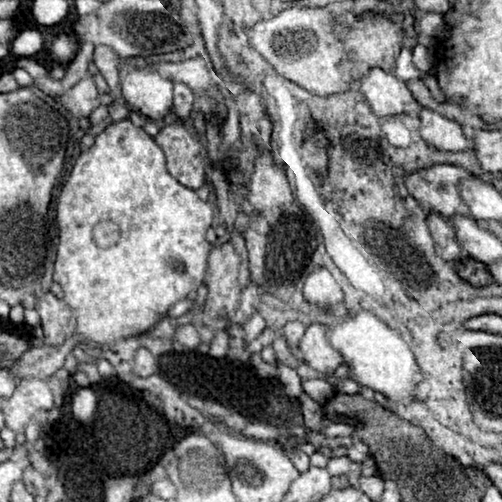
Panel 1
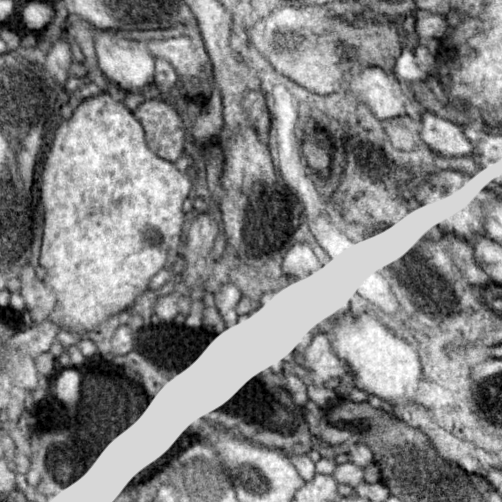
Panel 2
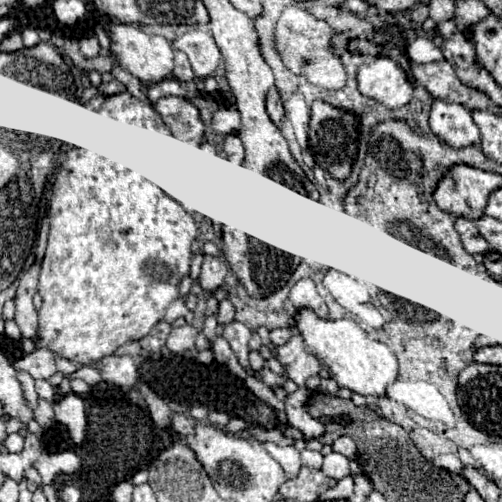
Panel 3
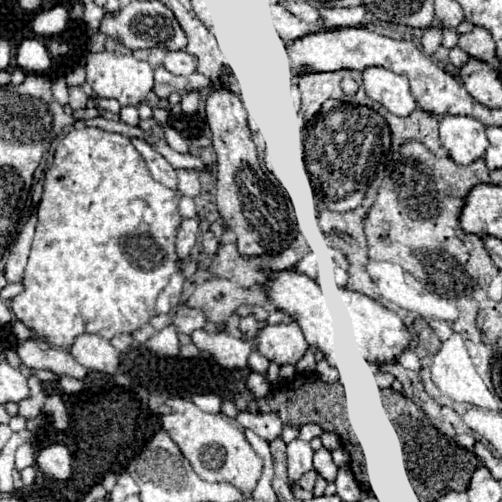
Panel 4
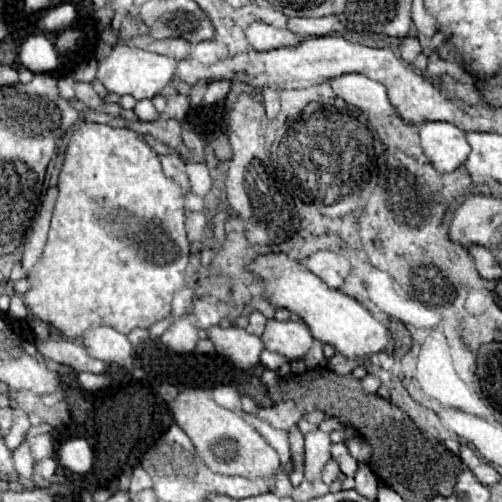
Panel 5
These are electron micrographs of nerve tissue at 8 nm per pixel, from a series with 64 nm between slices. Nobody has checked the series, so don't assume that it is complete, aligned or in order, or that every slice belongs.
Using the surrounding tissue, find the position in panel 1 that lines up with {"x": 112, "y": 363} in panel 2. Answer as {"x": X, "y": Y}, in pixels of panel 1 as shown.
{"x": 131, "y": 386}

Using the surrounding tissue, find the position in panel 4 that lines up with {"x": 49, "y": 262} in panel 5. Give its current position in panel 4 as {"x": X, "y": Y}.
{"x": 33, "y": 267}

